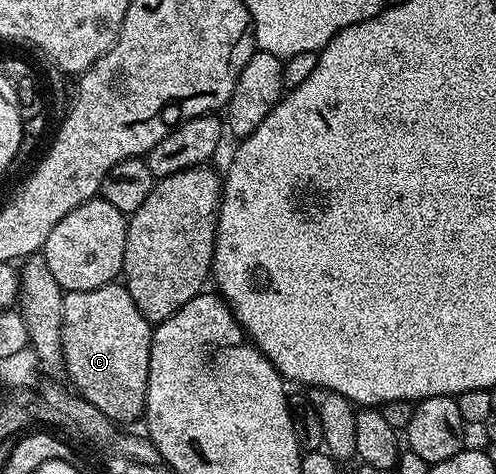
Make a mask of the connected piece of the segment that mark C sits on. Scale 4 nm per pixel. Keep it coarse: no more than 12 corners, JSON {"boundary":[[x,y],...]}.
{"boundary":[[118,281],[64,293],[78,397],[144,417],[152,323]]}

